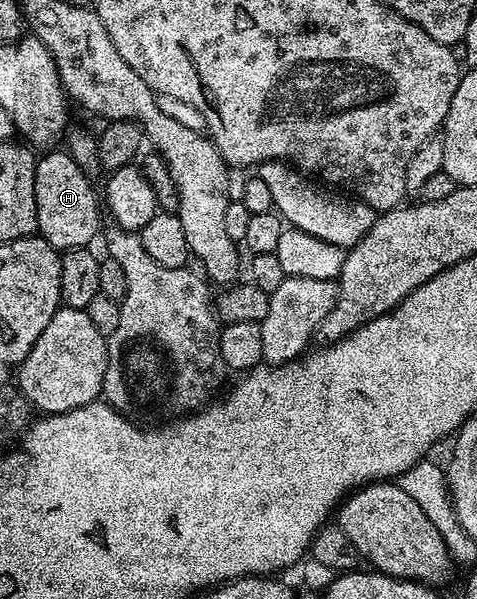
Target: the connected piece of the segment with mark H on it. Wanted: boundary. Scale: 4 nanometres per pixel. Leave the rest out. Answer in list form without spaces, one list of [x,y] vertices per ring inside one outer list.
[[[49,150],[45,157],[37,160],[35,170],[35,210],[37,211],[37,232],[42,240],[46,240],[50,246],[58,250],[71,248],[89,248],[92,240],[102,231],[101,212],[103,216],[103,204],[99,199],[99,192],[93,189],[93,184],[88,180],[86,169],[79,167],[73,161],[68,151]]]

